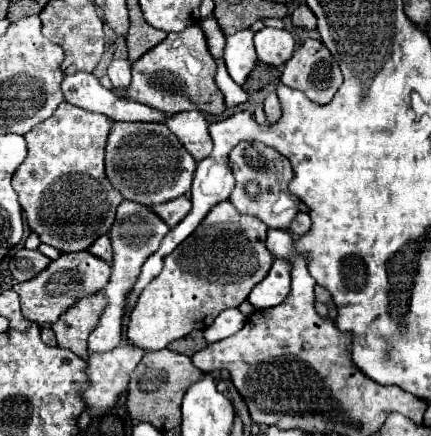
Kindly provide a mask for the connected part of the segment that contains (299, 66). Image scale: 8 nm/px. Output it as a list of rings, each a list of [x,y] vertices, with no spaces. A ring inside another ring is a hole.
[[[308,38],[294,54],[292,58],[284,64],[284,70],[282,70],[282,76],[280,76],[280,82],[294,88],[294,90],[300,90],[304,92],[310,100],[318,102],[318,104],[328,104],[336,90],[340,88],[342,84],[342,72],[336,64],[336,60],[332,58],[332,54],[328,52],[328,48],[320,42],[320,40],[312,40]]]

